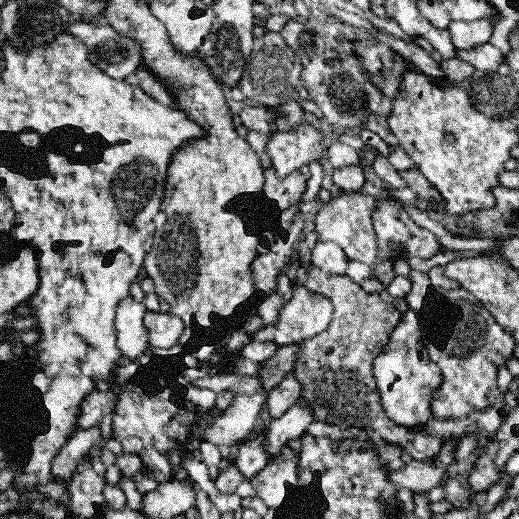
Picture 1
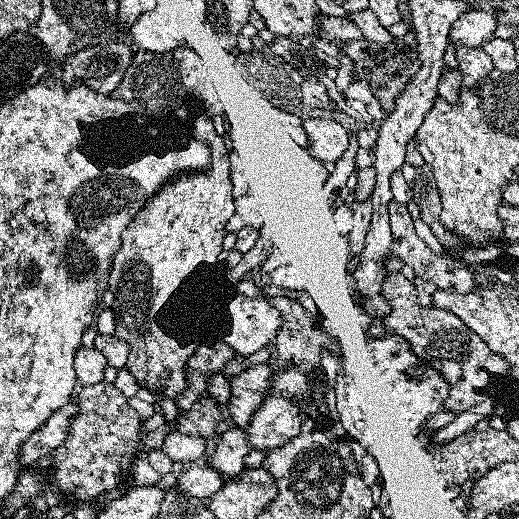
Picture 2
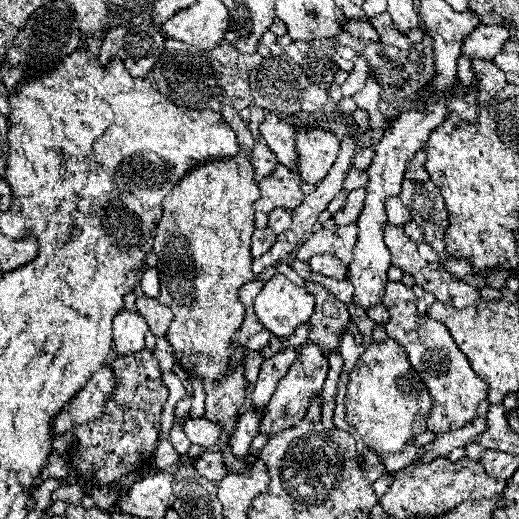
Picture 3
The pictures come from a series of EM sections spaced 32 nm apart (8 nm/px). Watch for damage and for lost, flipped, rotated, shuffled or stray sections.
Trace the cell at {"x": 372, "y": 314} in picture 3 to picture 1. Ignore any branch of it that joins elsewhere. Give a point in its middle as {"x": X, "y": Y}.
{"x": 401, "y": 286}

